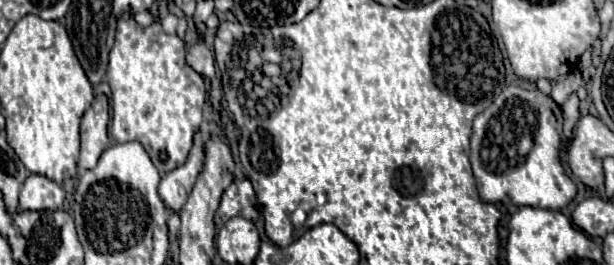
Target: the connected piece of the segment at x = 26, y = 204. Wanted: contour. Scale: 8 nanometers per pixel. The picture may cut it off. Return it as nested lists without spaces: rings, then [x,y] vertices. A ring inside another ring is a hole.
[[[29,174],[29,178],[23,184],[21,196],[19,196],[19,210],[59,210],[65,200],[65,190],[55,184],[53,180],[39,176],[39,174]]]

